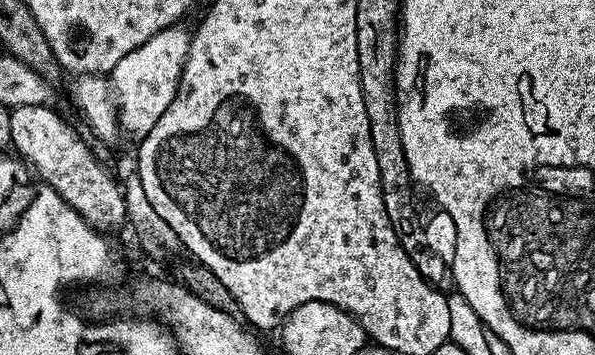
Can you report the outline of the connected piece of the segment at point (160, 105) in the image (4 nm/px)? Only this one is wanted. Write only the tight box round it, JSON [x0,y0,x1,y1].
[108,27,191,139]

